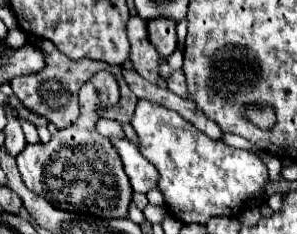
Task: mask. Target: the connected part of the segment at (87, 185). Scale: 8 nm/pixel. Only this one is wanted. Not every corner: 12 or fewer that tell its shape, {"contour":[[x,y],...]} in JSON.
{"contour":[[107,70],[79,90],[77,124],[17,156],[25,186],[61,210],[125,218],[121,158],[95,132]]}

